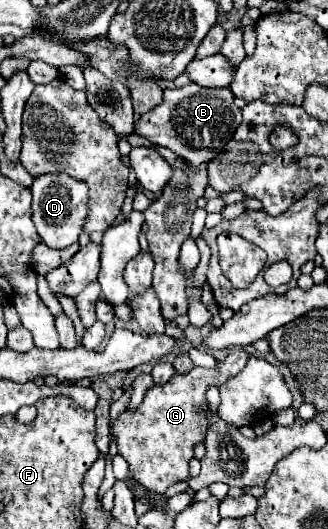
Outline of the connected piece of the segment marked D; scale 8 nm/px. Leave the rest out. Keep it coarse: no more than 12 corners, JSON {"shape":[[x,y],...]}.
{"shape":[[42,174],[32,220],[50,248],[74,244],[88,216],[88,184]]}

